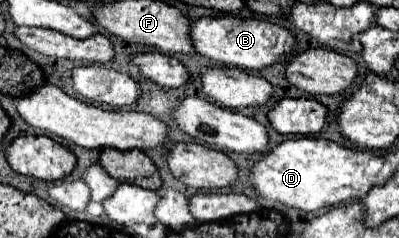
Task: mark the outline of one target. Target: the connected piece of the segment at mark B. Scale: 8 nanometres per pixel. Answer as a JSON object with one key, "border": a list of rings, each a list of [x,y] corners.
{"border":[[[219,16],[219,18],[197,18],[191,22],[191,42],[197,54],[209,58],[213,64],[235,66],[243,70],[267,68],[285,58],[295,46],[295,38],[283,26],[277,26],[267,20],[255,18],[237,18],[237,16]]]}

